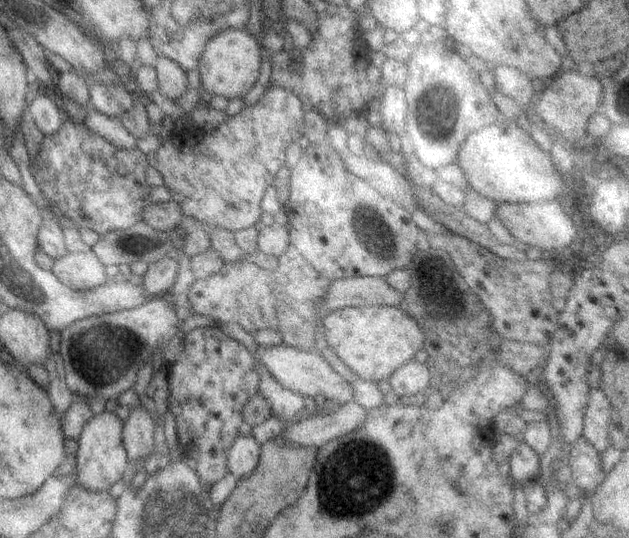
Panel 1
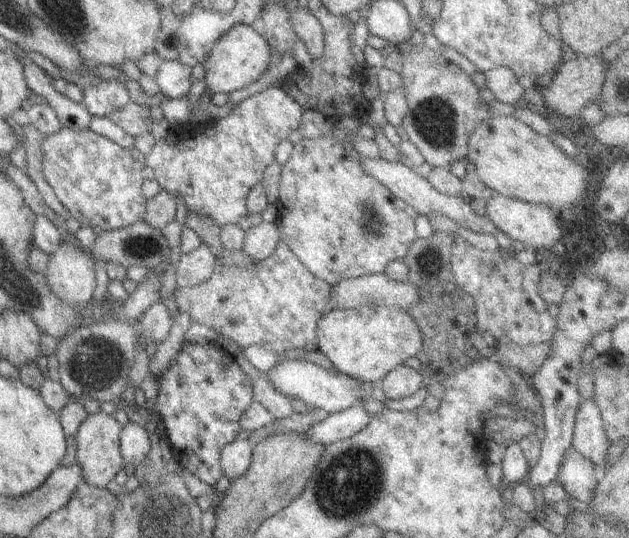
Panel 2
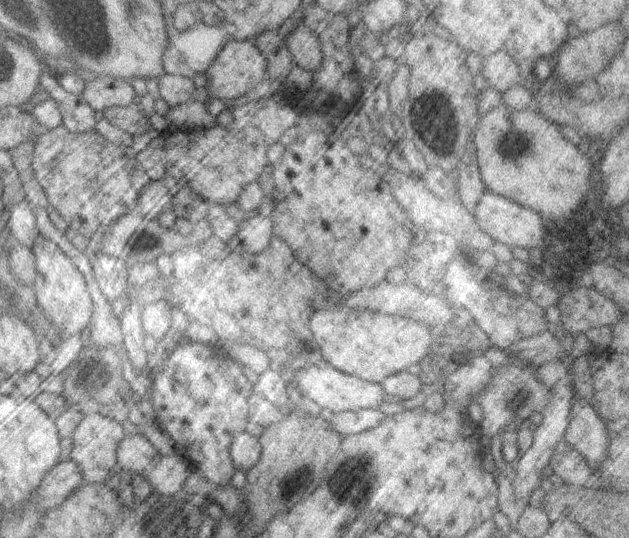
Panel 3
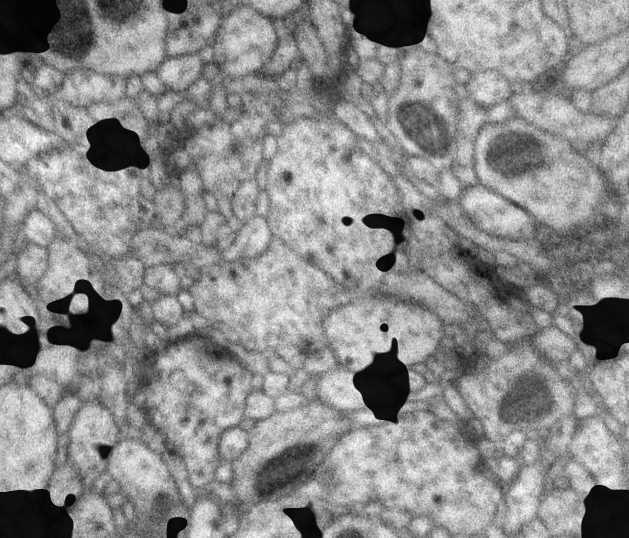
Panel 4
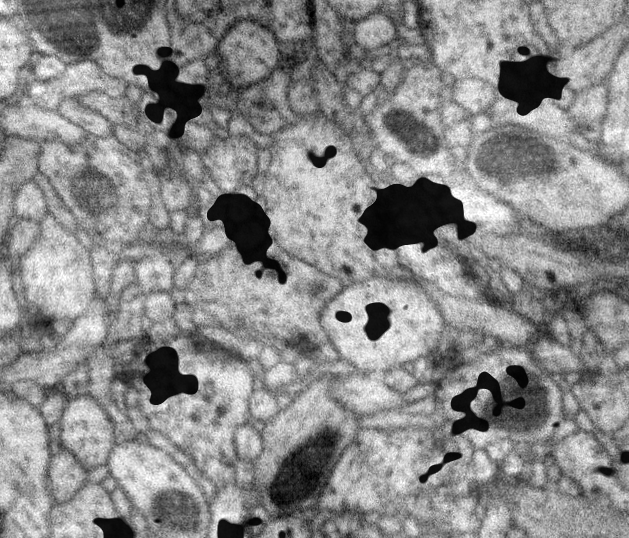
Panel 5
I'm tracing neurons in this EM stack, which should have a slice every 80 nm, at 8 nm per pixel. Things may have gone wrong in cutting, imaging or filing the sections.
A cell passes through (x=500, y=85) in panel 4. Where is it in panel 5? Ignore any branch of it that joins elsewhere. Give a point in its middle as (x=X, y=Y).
(x=473, y=95)

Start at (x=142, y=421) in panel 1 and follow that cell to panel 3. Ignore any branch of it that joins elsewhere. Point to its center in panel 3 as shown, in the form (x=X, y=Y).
(x=165, y=474)

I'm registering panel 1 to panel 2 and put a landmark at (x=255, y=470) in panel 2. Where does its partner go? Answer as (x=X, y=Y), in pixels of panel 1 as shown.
(x=261, y=463)

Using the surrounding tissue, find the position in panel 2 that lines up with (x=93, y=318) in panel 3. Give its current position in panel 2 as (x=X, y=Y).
(x=93, y=305)

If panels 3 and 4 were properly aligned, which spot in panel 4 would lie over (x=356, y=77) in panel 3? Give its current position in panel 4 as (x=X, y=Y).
(x=354, y=75)

